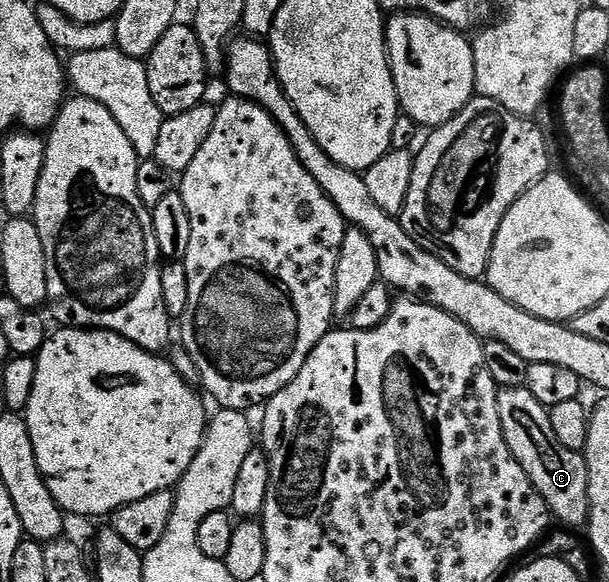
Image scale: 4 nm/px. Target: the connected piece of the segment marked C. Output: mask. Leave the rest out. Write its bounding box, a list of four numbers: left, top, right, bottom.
[497,387,591,529]

